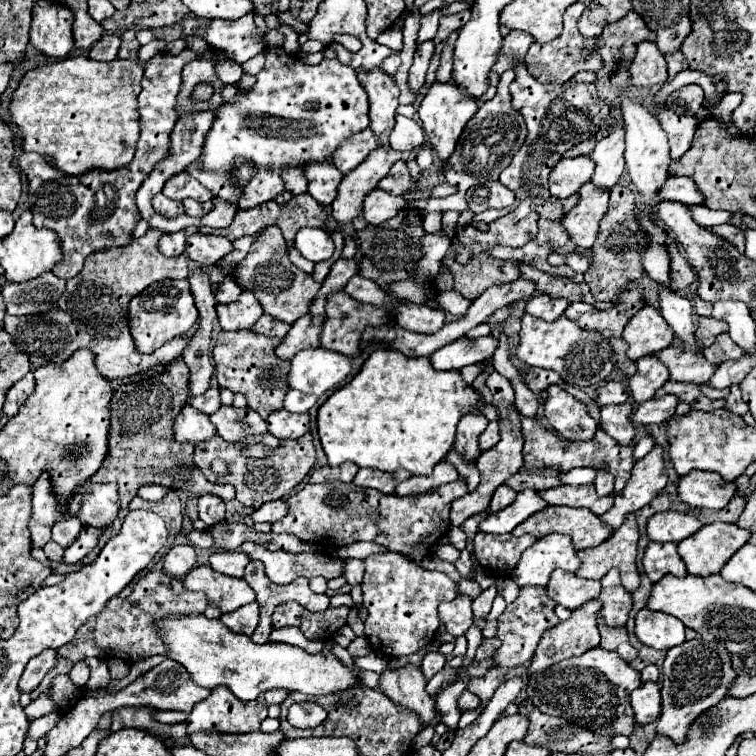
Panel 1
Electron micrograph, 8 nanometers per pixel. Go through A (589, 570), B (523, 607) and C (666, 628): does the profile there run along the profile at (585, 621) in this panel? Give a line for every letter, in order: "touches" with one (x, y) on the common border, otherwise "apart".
A: apart
B: touches (539, 641)
C: apart

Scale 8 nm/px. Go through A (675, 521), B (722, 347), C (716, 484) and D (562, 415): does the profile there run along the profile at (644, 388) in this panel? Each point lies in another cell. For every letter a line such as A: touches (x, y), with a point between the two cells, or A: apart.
A: apart
B: apart
C: apart
D: apart

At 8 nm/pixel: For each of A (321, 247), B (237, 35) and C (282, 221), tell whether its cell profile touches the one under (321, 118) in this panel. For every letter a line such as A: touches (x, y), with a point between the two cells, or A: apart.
A: apart
B: touches (256, 41)
C: touches (256, 205)

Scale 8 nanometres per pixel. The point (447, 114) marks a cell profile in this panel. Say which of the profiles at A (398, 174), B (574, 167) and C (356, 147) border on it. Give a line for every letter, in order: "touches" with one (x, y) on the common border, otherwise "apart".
A: apart
B: apart
C: apart

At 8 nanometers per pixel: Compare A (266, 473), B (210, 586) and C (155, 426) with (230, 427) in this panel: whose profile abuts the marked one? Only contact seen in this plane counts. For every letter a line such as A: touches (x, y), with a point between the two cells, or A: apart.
A: touches (228, 440)
B: apart
C: apart

